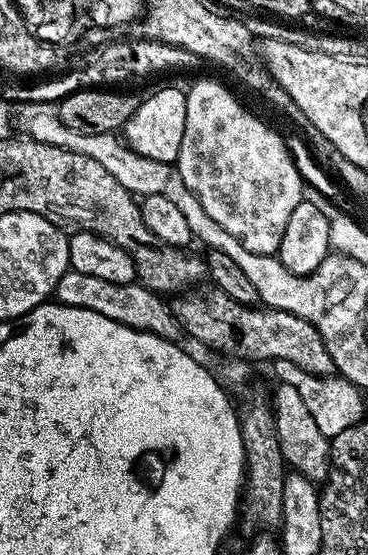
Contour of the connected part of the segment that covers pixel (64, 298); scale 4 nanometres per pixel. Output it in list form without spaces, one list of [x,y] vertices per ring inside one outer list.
[[[68,270],[58,281],[54,297],[57,302],[69,307],[91,309],[118,324],[128,325],[137,331],[150,332],[166,340],[177,342],[182,335],[178,320],[174,318],[169,306],[163,304],[165,303],[163,298],[137,281],[116,283],[101,280],[100,277],[89,276],[79,271]]]

